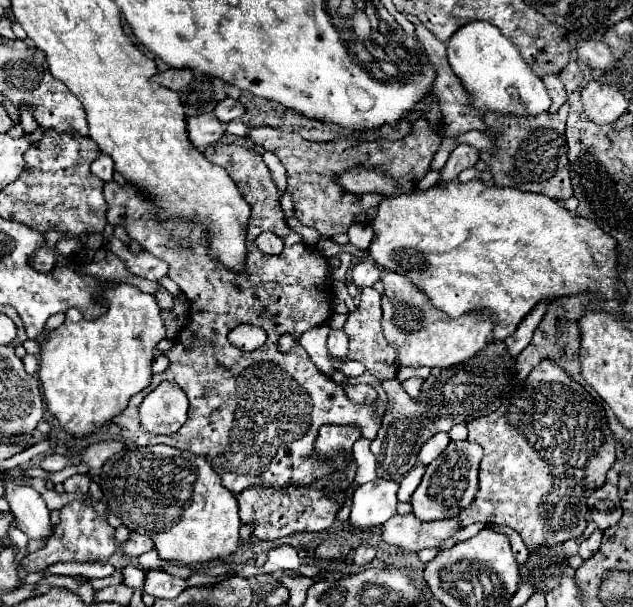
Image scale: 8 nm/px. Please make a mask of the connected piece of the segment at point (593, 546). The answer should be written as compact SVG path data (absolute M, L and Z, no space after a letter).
M596 529L588 539L584 539L580 543L580 557L582 559L590 559L600 549L600 543L602 543L602 531Z

